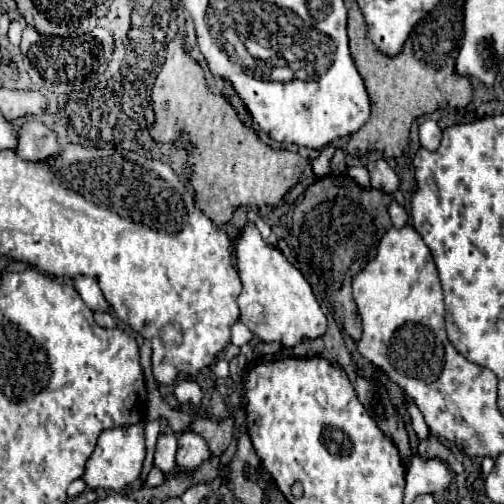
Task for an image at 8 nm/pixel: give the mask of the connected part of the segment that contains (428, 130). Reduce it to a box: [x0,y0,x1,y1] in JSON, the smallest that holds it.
[419,120,441,152]

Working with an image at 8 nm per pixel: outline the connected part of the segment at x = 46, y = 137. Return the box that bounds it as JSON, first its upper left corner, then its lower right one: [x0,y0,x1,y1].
[17,120,61,162]

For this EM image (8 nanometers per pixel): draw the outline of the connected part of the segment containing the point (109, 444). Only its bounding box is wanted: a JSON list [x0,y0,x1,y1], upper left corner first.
[83,424,145,492]

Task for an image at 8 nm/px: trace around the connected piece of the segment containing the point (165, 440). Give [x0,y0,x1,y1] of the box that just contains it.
[155,434,177,472]

